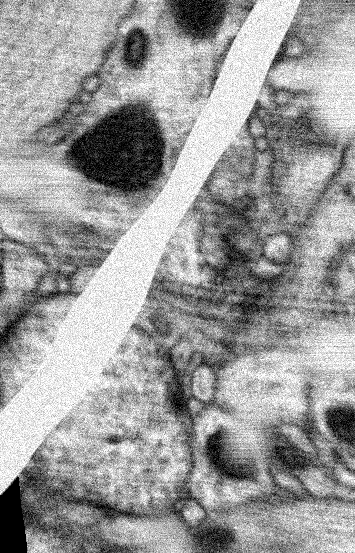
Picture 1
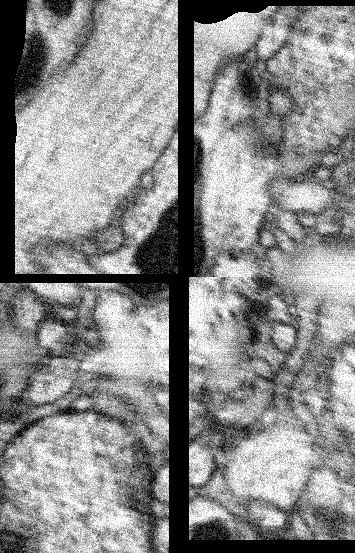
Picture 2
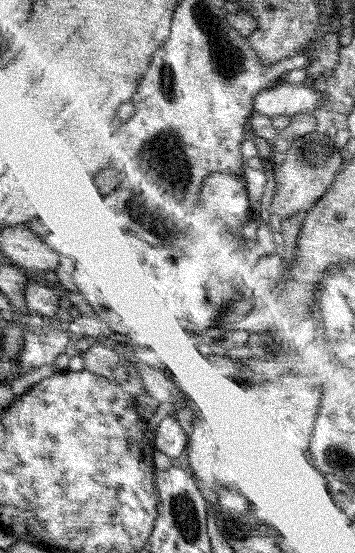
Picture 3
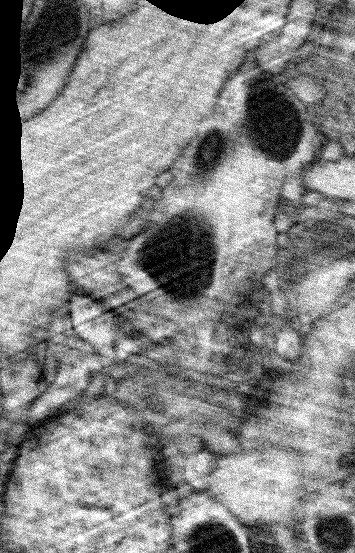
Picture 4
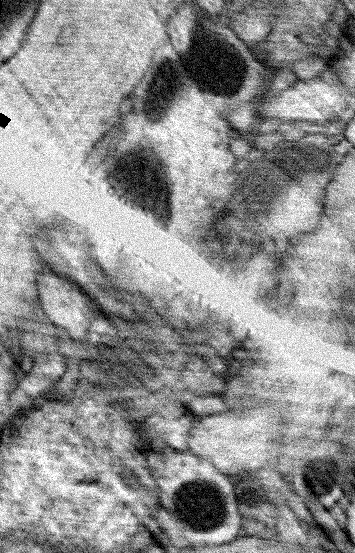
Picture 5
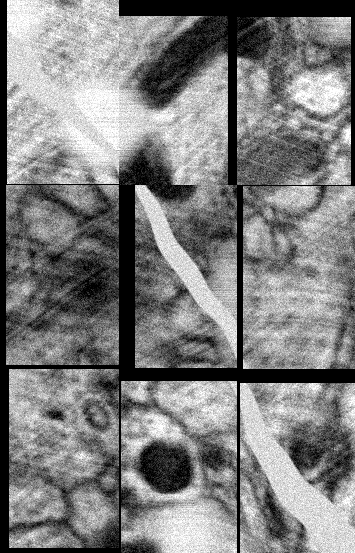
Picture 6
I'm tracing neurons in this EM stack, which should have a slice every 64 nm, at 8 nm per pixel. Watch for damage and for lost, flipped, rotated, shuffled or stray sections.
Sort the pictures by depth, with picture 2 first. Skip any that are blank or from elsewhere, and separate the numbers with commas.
2, 3, 1, 4, 5, 6

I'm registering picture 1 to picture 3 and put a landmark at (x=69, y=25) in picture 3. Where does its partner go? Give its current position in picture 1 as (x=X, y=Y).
(x=33, y=0)

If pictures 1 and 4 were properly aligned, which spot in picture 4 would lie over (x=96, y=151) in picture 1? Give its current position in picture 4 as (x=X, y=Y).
(x=161, y=252)

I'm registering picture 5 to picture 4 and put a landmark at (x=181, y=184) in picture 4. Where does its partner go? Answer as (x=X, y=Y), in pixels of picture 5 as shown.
(x=138, y=110)

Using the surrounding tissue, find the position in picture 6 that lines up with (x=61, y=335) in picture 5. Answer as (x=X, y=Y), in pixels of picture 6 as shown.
(x=36, y=250)

